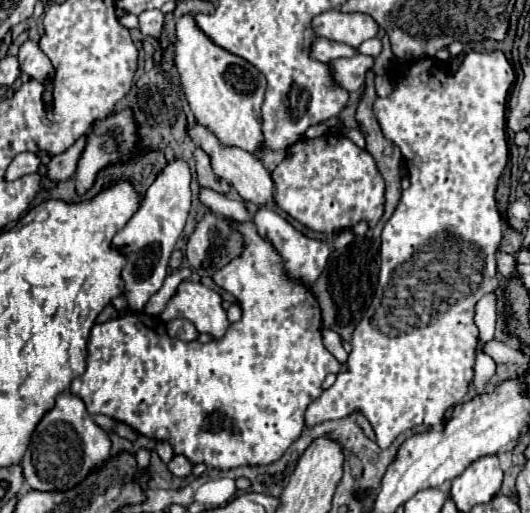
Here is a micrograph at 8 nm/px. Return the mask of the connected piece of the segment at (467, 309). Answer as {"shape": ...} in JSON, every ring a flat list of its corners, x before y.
{"shape":[[492,51,492,53,468,53,462,61,462,65,458,67,456,73,448,73,446,65,438,59,420,59,420,61,414,61,410,63,410,67,406,69,404,77,398,79,396,87,394,87,394,93,386,99,378,97,374,101,374,115,384,131,384,135,396,143,406,159,406,167,408,167,408,175,410,175,410,189,406,189,402,193,402,199,394,211,394,215,386,221,384,229,382,229,382,247,380,247,380,257,382,257,382,267,380,267,380,291,382,293,376,293,374,295,374,301,370,305,370,309,366,311,366,315,362,317,362,321,358,323,358,327,354,329,352,333,352,339,350,339,350,345,352,345,352,351,348,353,348,361,346,361,346,369,342,369,338,375,336,375,336,381,330,389,326,389,306,411,306,425,312,427,316,423,322,423,322,421,328,421,332,417,336,419,342,419,342,417,348,417,348,415,354,415,354,413,362,413,374,433,376,433,376,441,380,445,380,449,388,449,404,431,408,429,414,429,414,425,426,425,426,427,434,427,434,425,440,425,446,417,446,413,462,403,470,383,472,383,472,375,474,375,474,361,476,361,476,341,478,341,478,327,474,325,474,305,476,301,484,295,484,293,490,293,490,291,496,291,498,287,498,277,496,277,496,249,500,247,500,241,502,241,502,217,496,209,496,199,494,199,494,193,496,193,496,187,498,187,498,179,506,167,506,161,508,161,508,145,506,145,506,133,504,133,504,125,506,125,506,119,504,119,504,113,506,113,506,95,508,95,508,89,510,85,514,83,514,71,510,67,510,63,506,61,504,53,502,51]]}

